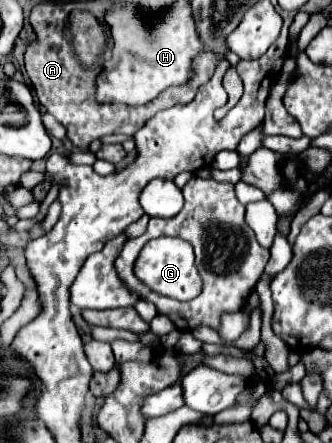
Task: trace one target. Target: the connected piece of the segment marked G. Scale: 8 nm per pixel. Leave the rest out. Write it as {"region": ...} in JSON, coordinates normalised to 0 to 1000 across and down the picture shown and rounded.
{"region":[[[476,535],[434,553],[416,589],[410,621],[428,630],[458,657],[539,679],[569,679],[593,670],[608,655],[608,630],[587,600],[587,573],[578,553],[536,535]]]}

